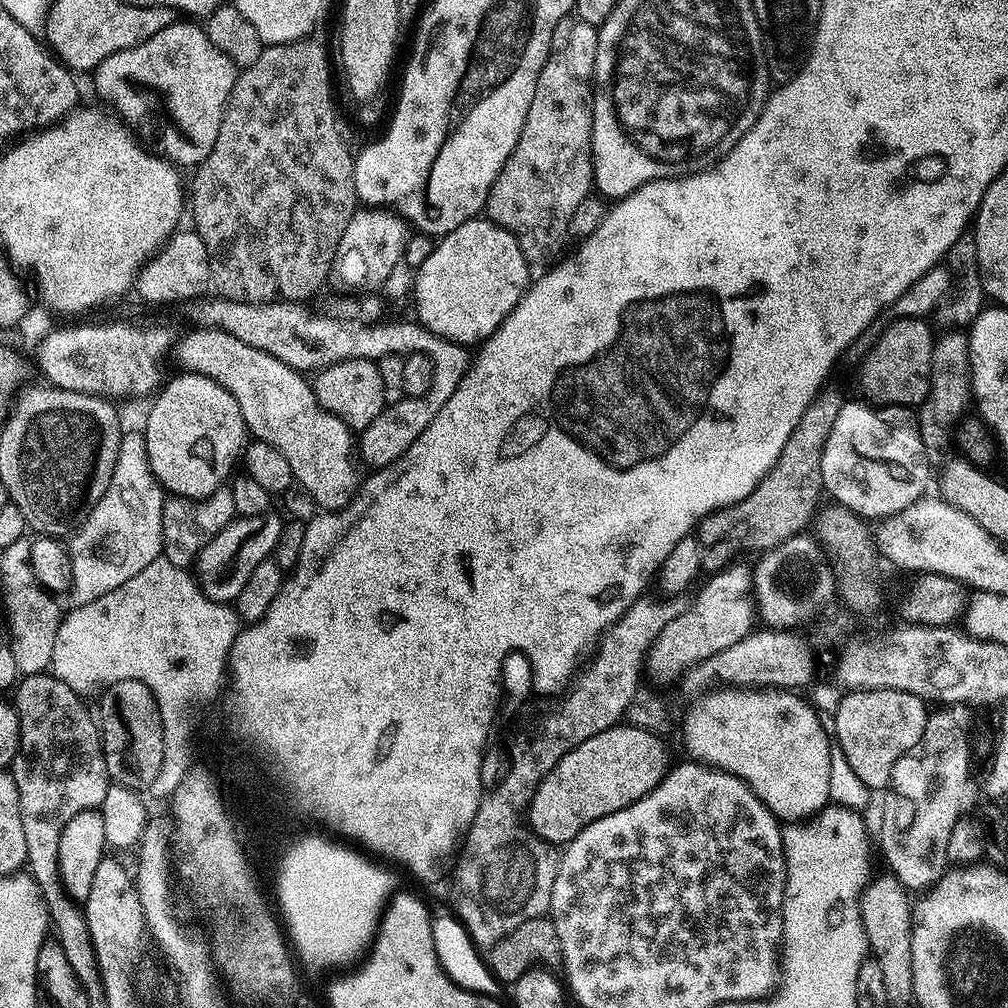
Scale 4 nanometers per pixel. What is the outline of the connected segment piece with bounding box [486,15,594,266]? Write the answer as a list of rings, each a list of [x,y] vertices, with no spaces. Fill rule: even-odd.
[[[566,15],[562,18],[562,22],[558,22],[558,26],[554,26],[552,53],[538,74],[538,86],[534,86],[534,98],[530,102],[530,110],[526,110],[526,122],[522,126],[522,134],[510,158],[502,166],[498,178],[494,178],[494,186],[490,186],[486,205],[487,219],[514,234],[518,250],[522,250],[529,266],[544,263],[547,265],[553,259],[551,256],[563,246],[564,240],[566,241],[570,218],[574,218],[574,210],[578,210],[582,198],[589,196],[594,188],[592,178],[594,92],[585,81],[570,71],[570,66],[566,66],[564,53],[566,45],[570,43],[570,30],[574,30],[575,25],[576,20],[571,15]]]

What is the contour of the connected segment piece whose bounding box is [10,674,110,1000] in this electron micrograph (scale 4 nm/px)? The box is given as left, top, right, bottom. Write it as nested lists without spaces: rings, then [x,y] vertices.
[[[41,674],[23,677],[15,685],[16,700],[14,707],[20,723],[20,744],[16,756],[13,757],[10,771],[14,778],[14,786],[18,786],[18,806],[22,814],[22,834],[26,834],[26,868],[38,882],[44,902],[48,906],[48,918],[54,929],[54,938],[59,941],[62,950],[66,950],[66,958],[70,966],[74,966],[74,974],[78,982],[86,990],[88,1000],[96,1000],[96,996],[104,993],[102,978],[98,970],[98,958],[94,954],[94,942],[90,936],[90,926],[86,924],[84,909],[64,889],[64,880],[60,877],[58,866],[58,842],[62,842],[62,830],[66,830],[66,822],[78,814],[91,808],[99,809],[107,796],[110,785],[108,774],[109,759],[104,755],[104,742],[97,717],[88,713],[85,701],[66,682],[57,676]]]

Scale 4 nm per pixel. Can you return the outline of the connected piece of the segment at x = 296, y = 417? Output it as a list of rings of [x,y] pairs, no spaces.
[[[196,328],[195,330],[188,331],[192,332],[186,333],[185,336],[181,338],[180,345],[178,345],[177,348],[175,345],[174,348],[174,356],[176,352],[177,358],[180,359],[181,369],[183,369],[184,372],[197,372],[200,376],[209,376],[214,382],[218,382],[218,386],[222,386],[222,390],[226,390],[232,395],[234,402],[238,402],[238,406],[242,410],[245,429],[247,429],[255,439],[274,446],[274,450],[278,450],[278,454],[282,454],[282,458],[286,458],[286,462],[290,462],[293,481],[312,495],[317,509],[326,512],[338,512],[341,508],[345,508],[358,491],[358,479],[356,480],[356,472],[352,469],[352,460],[354,464],[354,436],[337,416],[330,414],[326,409],[320,407],[313,385],[309,383],[309,381],[307,384],[307,382],[304,381],[307,379],[305,379],[301,373],[295,372],[290,366],[286,366],[286,362],[278,362],[278,358],[270,358],[270,354],[266,354],[266,350],[254,350],[254,346],[246,346],[246,342],[238,342],[238,338],[234,338],[234,334],[226,334],[217,328]]]

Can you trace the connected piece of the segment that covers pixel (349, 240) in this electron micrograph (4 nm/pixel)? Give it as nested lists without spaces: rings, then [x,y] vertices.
[[[384,206],[361,207],[350,218],[342,242],[338,242],[335,279],[340,279],[348,288],[361,288],[364,294],[375,293],[376,288],[383,289],[403,261],[409,237],[410,228],[404,216]]]

